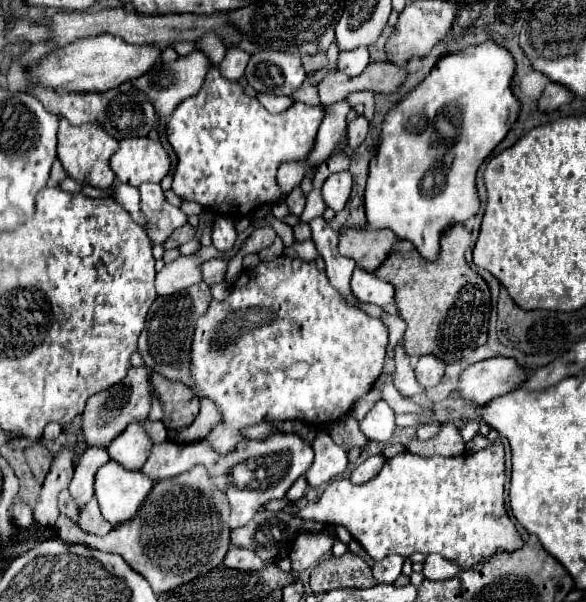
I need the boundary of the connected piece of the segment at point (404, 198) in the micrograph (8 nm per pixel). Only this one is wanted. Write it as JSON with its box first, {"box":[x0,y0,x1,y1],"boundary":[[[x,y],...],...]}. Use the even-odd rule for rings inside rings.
{"box":[365,42,521,260],"boundary":[[[495,42],[469,46],[463,52],[443,56],[435,64],[431,74],[385,116],[379,150],[375,164],[369,168],[365,188],[365,214],[371,228],[393,230],[397,238],[409,240],[425,260],[435,260],[439,256],[439,238],[443,230],[451,224],[465,222],[479,212],[479,194],[475,186],[477,170],[483,160],[495,150],[495,146],[507,136],[519,116],[521,102],[511,90],[513,74],[515,60],[507,48]],[[415,114],[427,118],[423,132],[413,132],[413,128],[409,128],[409,120]],[[429,172],[433,172],[435,180],[433,192],[425,192],[421,188],[423,178]]]}

